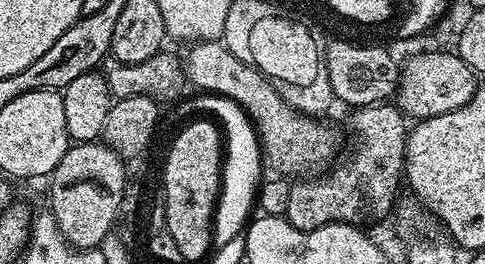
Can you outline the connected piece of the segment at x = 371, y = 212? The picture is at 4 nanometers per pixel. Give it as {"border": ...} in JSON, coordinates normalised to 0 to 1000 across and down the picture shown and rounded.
{"border":[[[806,386],[765,394],[757,409],[736,409],[722,432],[726,436],[724,485],[734,500],[732,564],[707,610],[701,602],[680,644],[668,648],[647,674],[610,678],[600,697],[600,716],[596,720],[596,795],[588,826],[612,871],[635,879],[637,871],[654,871],[672,848],[759,856],[757,848],[769,845],[771,833],[794,830],[804,811],[806,784],[810,784],[808,803],[816,784],[814,723],[823,712],[823,682],[827,697],[835,667],[839,508],[843,496],[841,458],[821,405]]]}

